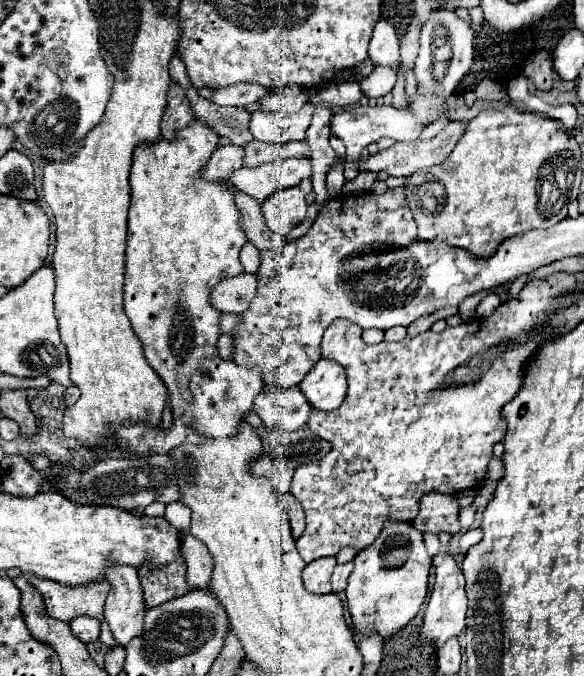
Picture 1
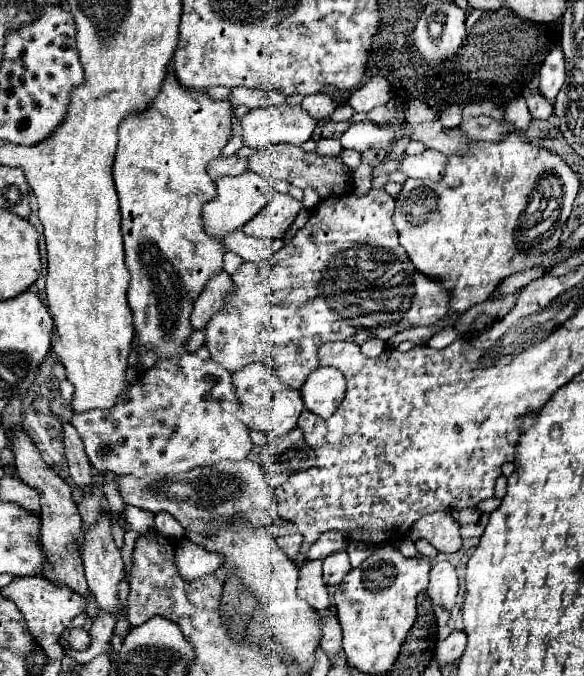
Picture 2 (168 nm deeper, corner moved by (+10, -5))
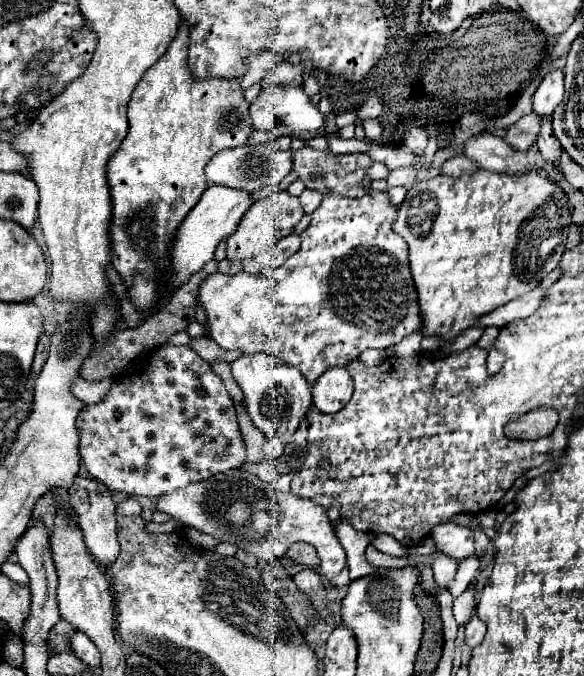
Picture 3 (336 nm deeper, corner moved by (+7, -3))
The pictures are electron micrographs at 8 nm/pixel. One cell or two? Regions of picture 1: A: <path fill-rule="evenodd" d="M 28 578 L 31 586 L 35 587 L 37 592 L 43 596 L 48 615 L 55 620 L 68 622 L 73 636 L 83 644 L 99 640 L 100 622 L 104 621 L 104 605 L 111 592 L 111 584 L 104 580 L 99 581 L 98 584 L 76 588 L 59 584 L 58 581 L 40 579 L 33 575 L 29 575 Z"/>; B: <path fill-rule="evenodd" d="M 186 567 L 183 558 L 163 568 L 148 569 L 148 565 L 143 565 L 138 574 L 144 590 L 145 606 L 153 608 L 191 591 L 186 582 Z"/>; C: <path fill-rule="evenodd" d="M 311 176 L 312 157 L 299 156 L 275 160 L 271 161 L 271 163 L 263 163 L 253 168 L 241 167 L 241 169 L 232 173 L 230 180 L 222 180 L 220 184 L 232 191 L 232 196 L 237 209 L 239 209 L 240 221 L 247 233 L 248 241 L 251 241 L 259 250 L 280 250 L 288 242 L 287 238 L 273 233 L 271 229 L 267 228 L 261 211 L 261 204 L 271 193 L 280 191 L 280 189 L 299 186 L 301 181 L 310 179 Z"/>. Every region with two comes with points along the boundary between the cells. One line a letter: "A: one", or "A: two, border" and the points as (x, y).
A: two, border (67, 621), (82, 614), (93, 616), (100, 621)
B: one
C: two, border (229, 180), (246, 192), (262, 203)

